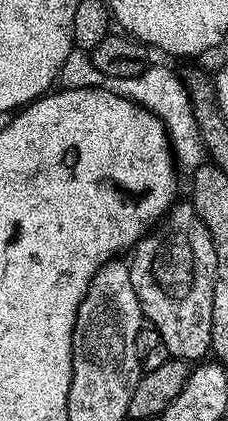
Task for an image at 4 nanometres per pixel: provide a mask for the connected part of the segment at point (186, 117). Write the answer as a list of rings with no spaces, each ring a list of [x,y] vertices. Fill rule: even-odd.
[[[154,64],[144,68],[143,72],[136,76],[120,80],[108,79],[105,87],[107,91],[116,92],[126,100],[132,100],[134,104],[140,104],[142,108],[148,108],[150,112],[154,112],[157,119],[167,127],[167,135],[171,137],[171,151],[175,154],[176,165],[182,171],[184,168],[187,174],[194,173],[195,169],[204,163],[205,149],[191,109],[191,98],[187,95],[187,85],[177,73]]]

